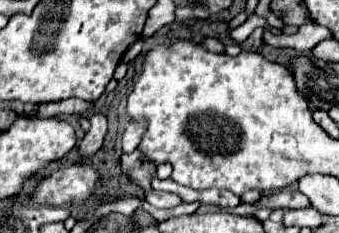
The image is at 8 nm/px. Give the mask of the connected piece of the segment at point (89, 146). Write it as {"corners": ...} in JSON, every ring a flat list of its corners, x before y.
{"corners":[[96,113,96,115,90,115,90,131,86,133,84,141,80,143,80,153,82,155,92,155,96,153,104,139,106,139,106,133,108,133,108,121,102,113]]}

